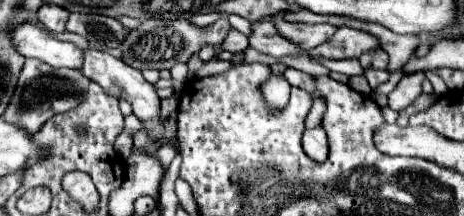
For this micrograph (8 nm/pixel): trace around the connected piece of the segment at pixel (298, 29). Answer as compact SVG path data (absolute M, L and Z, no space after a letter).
M273 19L277 31L291 39L293 43L301 45L303 49L313 49L319 43L325 43L331 39L331 35L337 31L337 27L331 27L329 23L323 25L303 25L303 23L287 23L283 19Z

